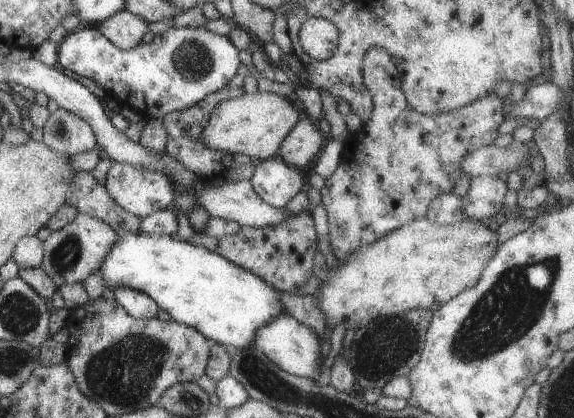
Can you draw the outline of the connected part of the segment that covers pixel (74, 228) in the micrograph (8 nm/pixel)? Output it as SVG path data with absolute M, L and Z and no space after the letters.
M79 213L61 230L50 232L44 241L44 256L40 267L49 275L58 289L64 284L82 282L98 272L115 240L117 240L117 234L107 222Z

